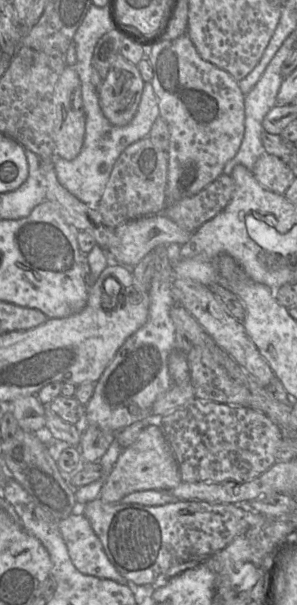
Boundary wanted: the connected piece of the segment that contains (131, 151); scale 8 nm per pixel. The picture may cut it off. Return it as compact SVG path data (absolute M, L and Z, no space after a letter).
M149 136L131 144L121 153L112 168L97 208L110 227L116 229L127 221L164 212L166 208L168 158L168 152L155 146Z

